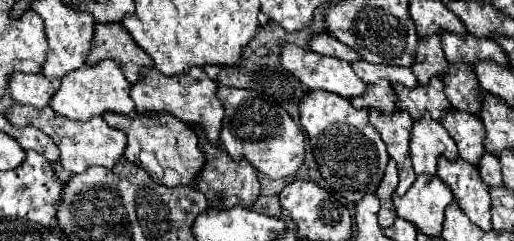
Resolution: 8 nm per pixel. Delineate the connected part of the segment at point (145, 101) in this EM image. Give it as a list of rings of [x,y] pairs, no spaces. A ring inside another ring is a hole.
[[[191,67],[185,75],[171,75],[171,77],[161,75],[161,71],[157,71],[157,69],[141,71],[141,79],[137,83],[133,83],[131,91],[129,91],[131,99],[135,101],[135,109],[139,113],[167,111],[191,127],[201,125],[211,143],[219,141],[221,119],[223,119],[223,107],[217,101],[215,93],[217,93],[217,83],[211,81],[201,67]],[[181,81],[185,81],[185,85]]]

